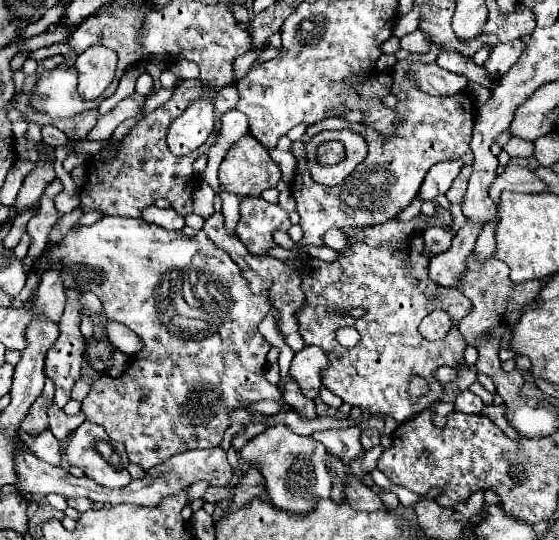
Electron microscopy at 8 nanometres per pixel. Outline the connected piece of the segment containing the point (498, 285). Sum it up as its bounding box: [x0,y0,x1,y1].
[457,253,543,345]

